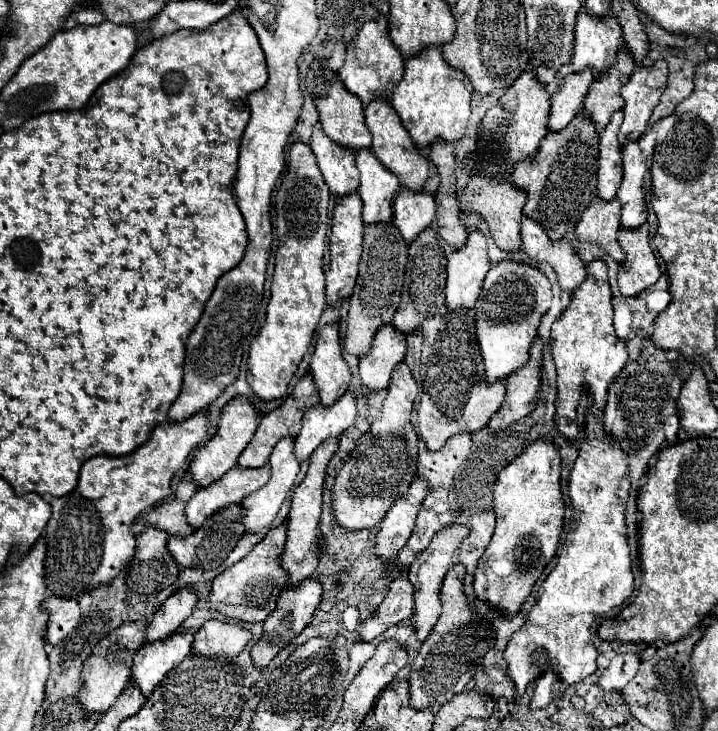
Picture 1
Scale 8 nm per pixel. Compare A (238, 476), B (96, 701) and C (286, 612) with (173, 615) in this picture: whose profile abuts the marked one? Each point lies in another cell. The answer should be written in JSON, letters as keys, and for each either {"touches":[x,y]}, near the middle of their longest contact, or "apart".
{"A":"apart","B":{"touches":[144,633]},"C":"apart"}

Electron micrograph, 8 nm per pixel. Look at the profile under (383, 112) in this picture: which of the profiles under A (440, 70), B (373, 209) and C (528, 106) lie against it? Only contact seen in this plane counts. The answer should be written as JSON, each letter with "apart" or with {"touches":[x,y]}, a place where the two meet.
{"A":{"touches":[404,125]},"B":{"touches":[384,165]},"C":"apart"}

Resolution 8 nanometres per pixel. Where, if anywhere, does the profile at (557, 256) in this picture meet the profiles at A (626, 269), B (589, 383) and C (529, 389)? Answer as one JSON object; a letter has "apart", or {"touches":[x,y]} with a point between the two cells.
{"A":"apart","B":{"touches":[582,281]},"C":"apart"}

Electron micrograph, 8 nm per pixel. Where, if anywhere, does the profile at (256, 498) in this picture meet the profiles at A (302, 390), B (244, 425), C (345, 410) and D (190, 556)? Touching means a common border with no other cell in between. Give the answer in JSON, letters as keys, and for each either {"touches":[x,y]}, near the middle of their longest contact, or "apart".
{"A":{"touches":[277,442]},"B":"apart","C":{"touches":[293,451]},"D":{"touches":[243,517]}}

